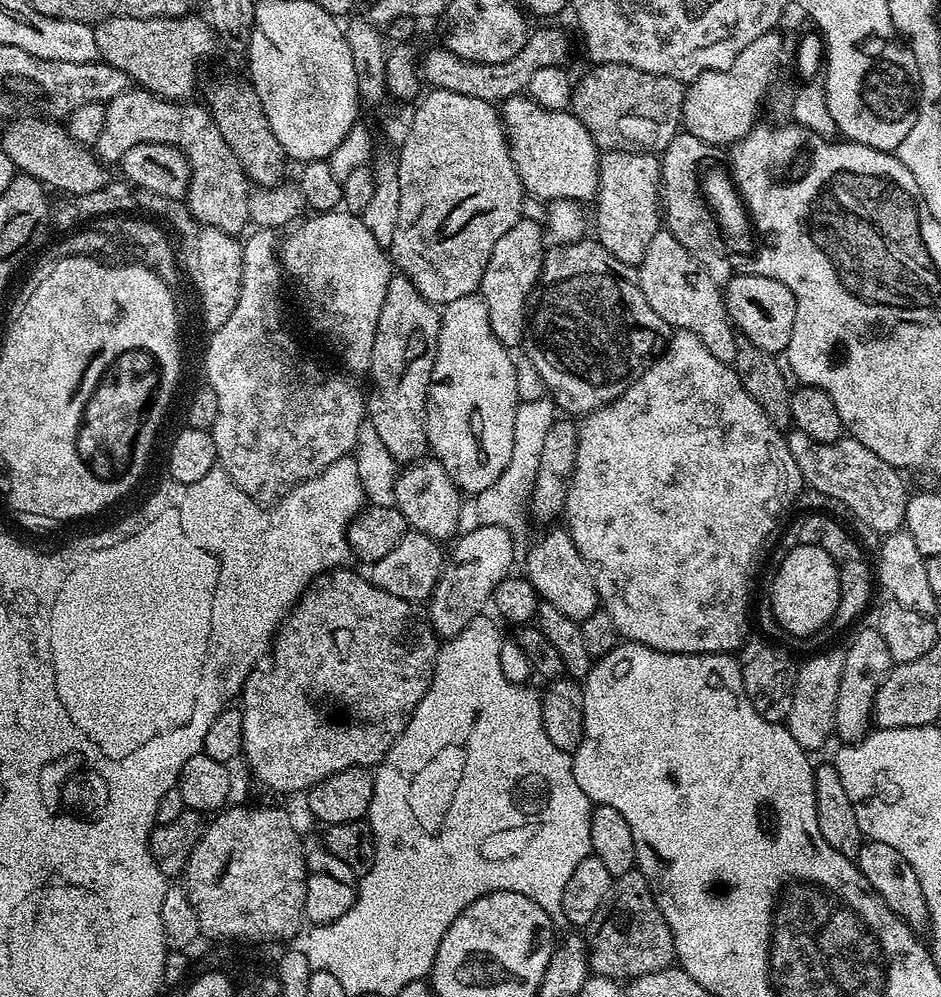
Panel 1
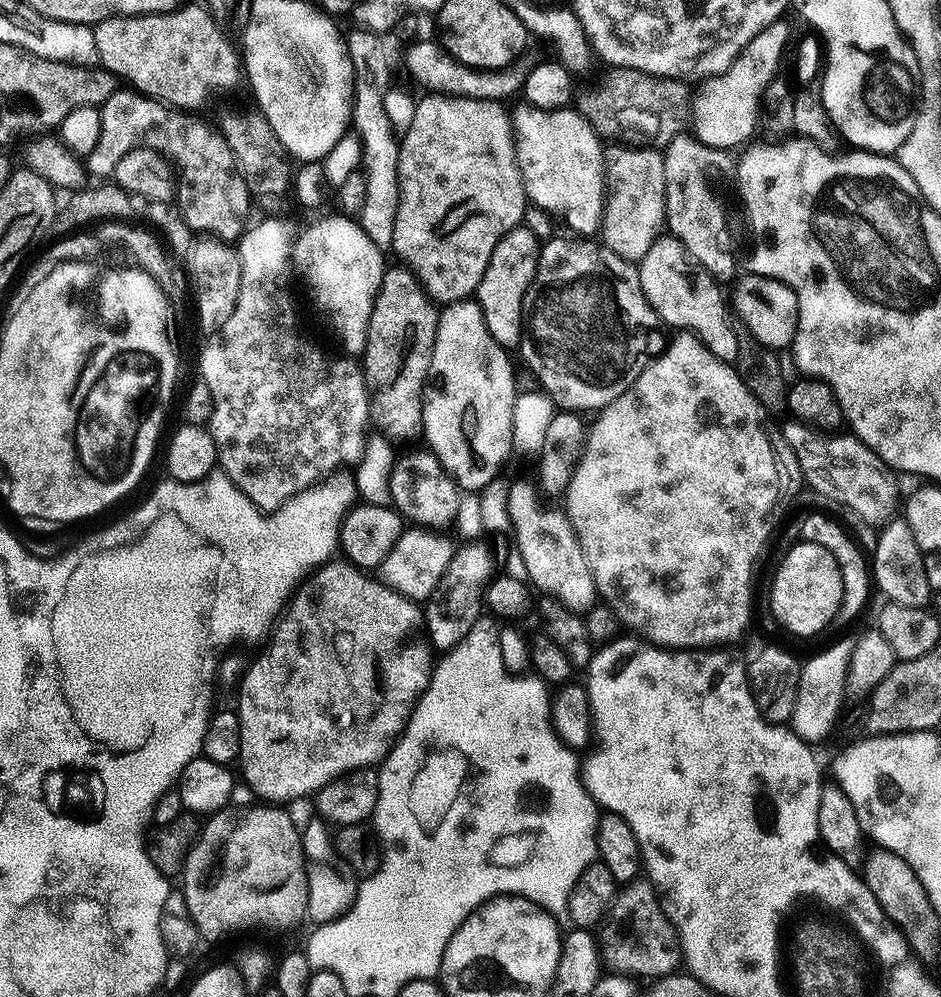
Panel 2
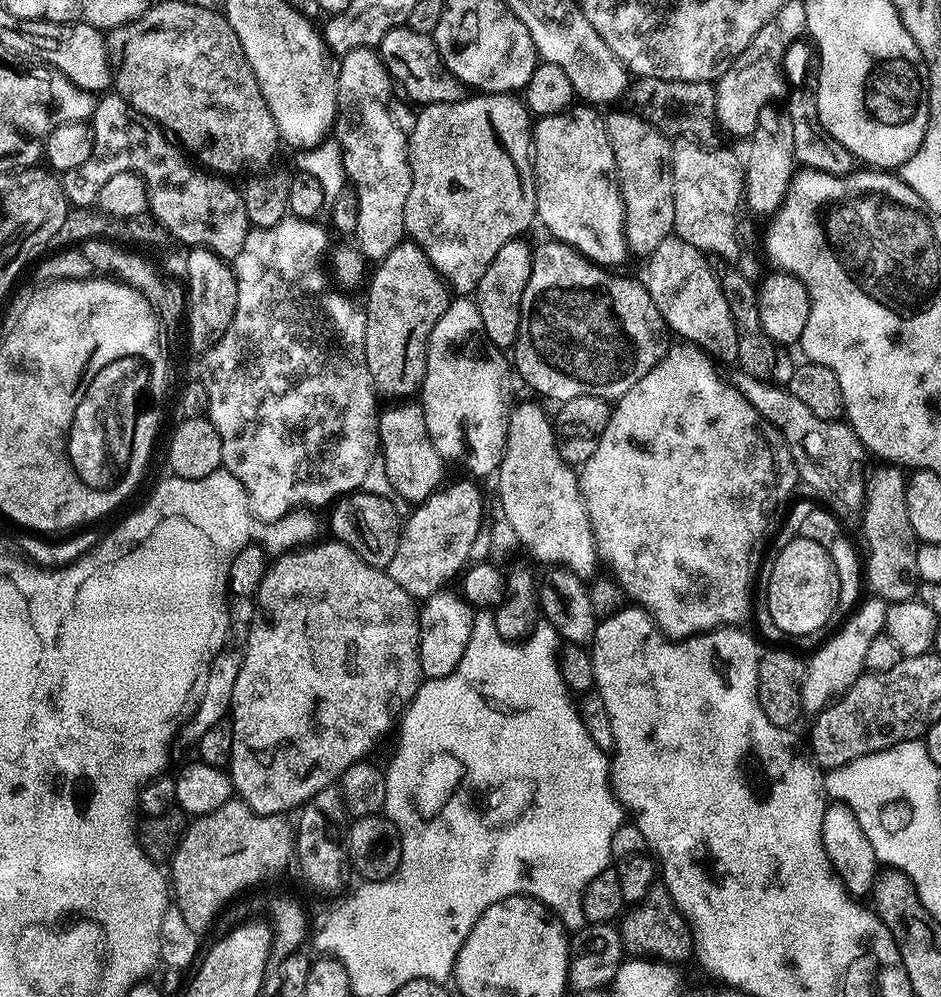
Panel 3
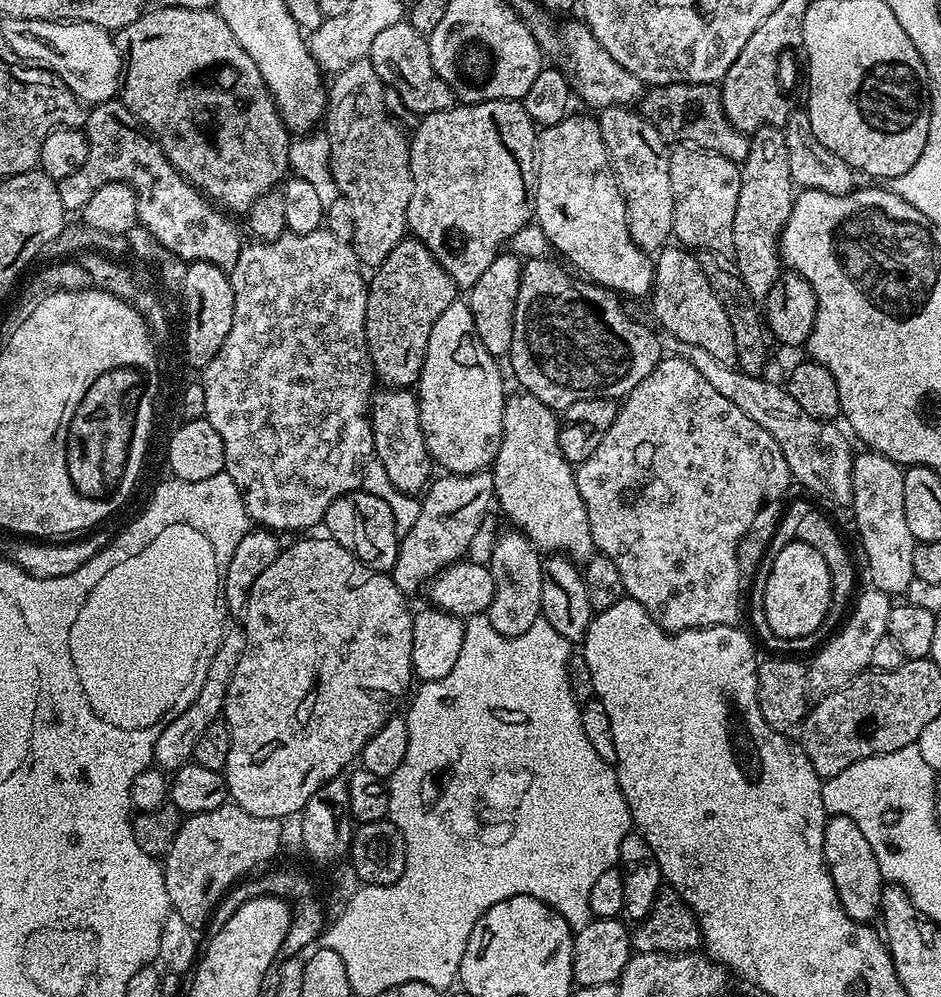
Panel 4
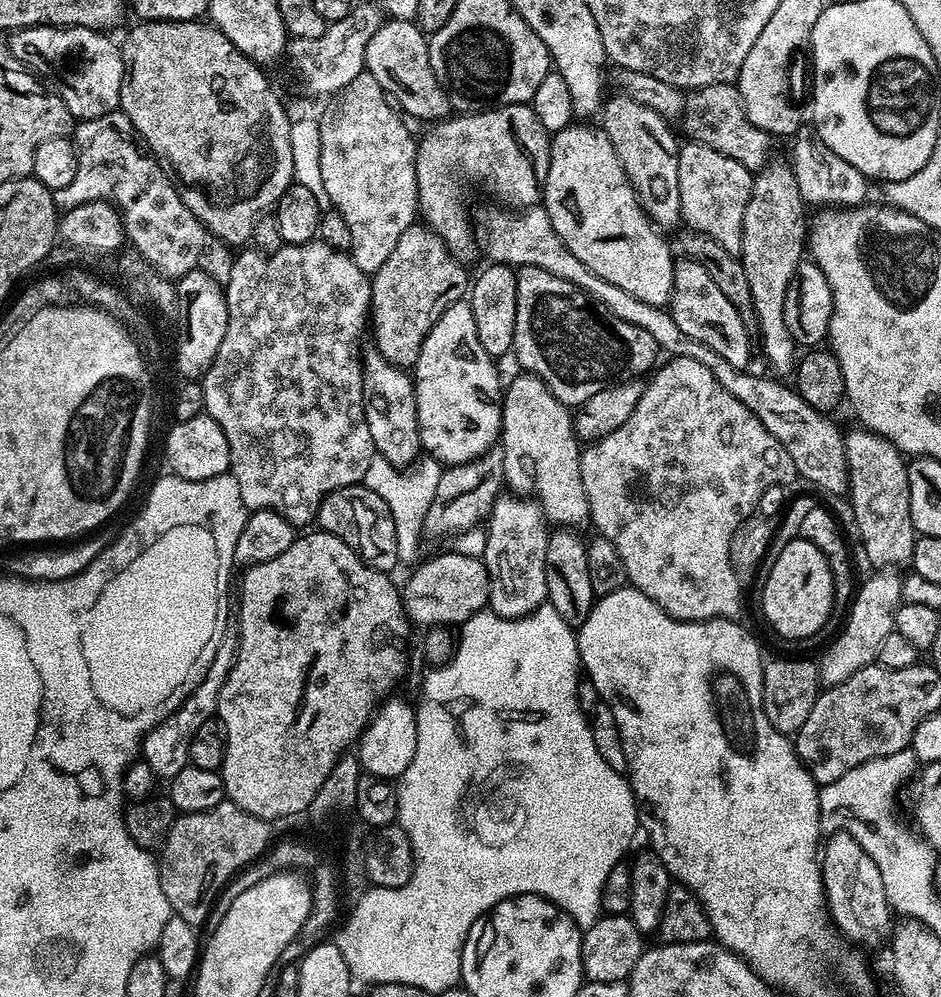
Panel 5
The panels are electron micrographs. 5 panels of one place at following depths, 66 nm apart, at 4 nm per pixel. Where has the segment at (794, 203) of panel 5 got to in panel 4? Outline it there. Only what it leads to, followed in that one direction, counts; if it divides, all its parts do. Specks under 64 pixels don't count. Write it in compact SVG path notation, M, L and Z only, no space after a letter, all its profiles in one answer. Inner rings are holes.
M764 124L751 133L748 157L740 168L738 210L734 210L734 268L757 302L767 298L782 275L780 231L790 218L794 199L788 139L779 127Z

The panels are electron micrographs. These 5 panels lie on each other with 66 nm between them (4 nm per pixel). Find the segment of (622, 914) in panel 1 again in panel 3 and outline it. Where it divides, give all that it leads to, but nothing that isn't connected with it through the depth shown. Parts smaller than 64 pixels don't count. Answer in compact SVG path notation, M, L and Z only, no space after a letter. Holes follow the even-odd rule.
M663 883L653 884L651 892L643 900L633 903L619 917L618 931L625 953L632 958L651 958L654 961L677 962L692 960L692 930L668 898L668 889Z

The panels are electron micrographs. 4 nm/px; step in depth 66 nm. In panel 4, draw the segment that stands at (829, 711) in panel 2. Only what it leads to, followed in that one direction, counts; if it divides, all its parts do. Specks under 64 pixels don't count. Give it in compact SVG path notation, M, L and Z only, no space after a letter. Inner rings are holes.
M867 591L861 596L859 593L855 597L854 607L847 613L846 619L843 621L845 624L841 626L840 633L830 637L817 650L816 657L807 661L808 686L813 693L831 694L844 688L855 676L860 675L871 665L874 646L878 646L878 642L887 637L888 619L893 601L886 592Z

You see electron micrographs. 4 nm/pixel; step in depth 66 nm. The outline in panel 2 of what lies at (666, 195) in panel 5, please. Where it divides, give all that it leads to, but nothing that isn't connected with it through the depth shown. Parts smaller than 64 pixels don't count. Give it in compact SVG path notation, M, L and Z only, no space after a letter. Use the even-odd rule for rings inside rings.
M616 142L606 152L606 203L604 205L604 222L602 225L602 243L614 254L624 260L638 262L654 246L654 242L666 228L666 166L664 154L656 146L629 146Z

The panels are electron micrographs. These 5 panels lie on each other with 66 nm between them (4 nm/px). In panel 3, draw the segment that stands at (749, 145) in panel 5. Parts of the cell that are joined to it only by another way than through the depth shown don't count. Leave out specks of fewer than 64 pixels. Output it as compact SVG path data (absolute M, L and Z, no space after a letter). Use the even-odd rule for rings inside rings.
M641 76L631 81L626 100L633 104L635 115L641 116L666 137L692 140L705 146L717 143L716 90L709 81L682 82Z

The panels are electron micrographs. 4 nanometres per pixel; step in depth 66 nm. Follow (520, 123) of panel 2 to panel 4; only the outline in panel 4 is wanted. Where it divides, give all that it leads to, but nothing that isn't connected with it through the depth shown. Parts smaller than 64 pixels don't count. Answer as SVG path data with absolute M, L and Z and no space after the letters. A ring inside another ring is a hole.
M569 114L562 118L562 122L547 125L539 133L534 159L534 220L546 234L549 245L555 251L557 248L569 260L569 265L581 268L585 272L581 273L591 281L625 297L647 297L652 291L654 264L649 253L644 252L630 238L624 196L620 192L616 174L612 171L612 161L608 158L599 119L595 115Z

